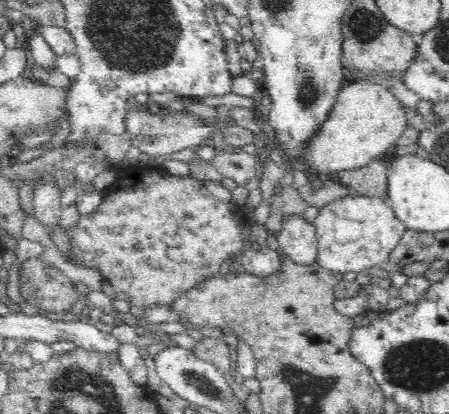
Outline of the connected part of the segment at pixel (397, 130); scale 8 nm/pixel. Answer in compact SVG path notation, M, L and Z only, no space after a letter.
M368 80L348 81L340 89L328 120L320 126L319 133L312 138L310 146L307 148L307 154L304 154L304 162L325 178L338 171L354 170L366 166L374 159L386 159L394 150L395 142L408 128L408 114L404 112L406 112L406 108L402 102L382 84L368 82Z

